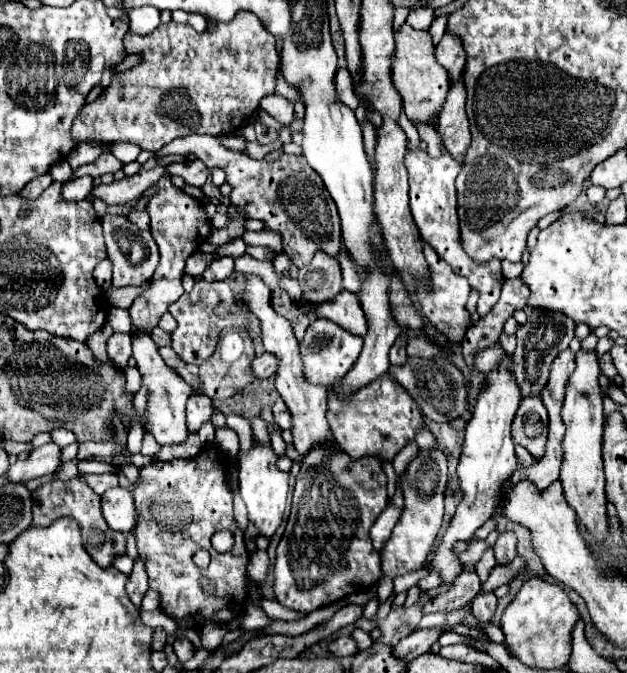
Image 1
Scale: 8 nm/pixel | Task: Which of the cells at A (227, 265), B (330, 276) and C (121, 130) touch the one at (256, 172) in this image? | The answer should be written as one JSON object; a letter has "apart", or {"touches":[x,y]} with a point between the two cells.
{"A":"apart","B":{"touches":[314,255]},"C":{"touches":[186,135]}}

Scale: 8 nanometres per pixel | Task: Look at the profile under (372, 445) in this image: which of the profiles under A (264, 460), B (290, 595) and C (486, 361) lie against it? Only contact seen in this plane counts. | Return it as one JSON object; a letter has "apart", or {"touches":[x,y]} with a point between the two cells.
{"A":"apart","B":{"touches":[354,457]},"C":"apart"}

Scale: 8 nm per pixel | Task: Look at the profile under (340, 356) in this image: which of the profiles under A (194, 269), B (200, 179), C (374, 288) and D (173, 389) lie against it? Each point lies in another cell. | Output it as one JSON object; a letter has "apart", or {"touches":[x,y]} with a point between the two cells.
{"A":"apart","B":"apart","C":{"touches":[352,365]},"D":"apart"}

